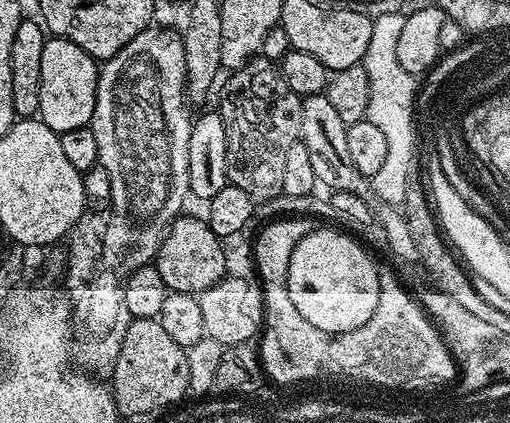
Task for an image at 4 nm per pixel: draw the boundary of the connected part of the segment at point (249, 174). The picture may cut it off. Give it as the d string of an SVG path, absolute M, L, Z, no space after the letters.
M253 57L243 67L235 68L228 79L228 92L218 104L220 116L226 125L226 165L228 182L233 187L241 187L253 193L266 191L272 193L280 187L282 173L286 170L286 156L290 145L301 142L302 99L286 85L281 77L277 64L263 57Z

